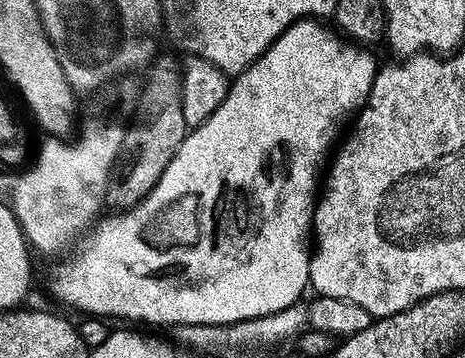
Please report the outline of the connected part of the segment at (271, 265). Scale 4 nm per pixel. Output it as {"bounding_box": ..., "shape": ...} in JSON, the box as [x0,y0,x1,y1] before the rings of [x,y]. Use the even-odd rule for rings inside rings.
{"bounding_box":[53,18,379,328],"shape":[[[312,18],[292,22],[275,39],[271,48],[263,52],[263,56],[255,59],[242,74],[236,75],[230,81],[223,104],[215,108],[212,116],[186,133],[183,144],[179,144],[171,164],[167,164],[163,176],[155,184],[153,191],[137,206],[131,206],[124,212],[113,212],[110,218],[98,217],[92,223],[91,229],[76,247],[78,250],[66,262],[59,263],[57,271],[53,274],[53,294],[63,305],[74,306],[75,309],[82,310],[82,315],[96,316],[99,319],[130,318],[133,322],[150,322],[153,326],[178,328],[189,325],[232,327],[234,324],[249,324],[254,319],[277,314],[298,301],[297,297],[309,286],[311,227],[313,207],[319,194],[319,179],[342,133],[341,125],[345,121],[348,123],[369,99],[379,69],[379,62],[373,59],[373,54],[369,51],[372,49],[346,40],[332,25],[329,25],[330,27],[325,25],[329,24]]]}

